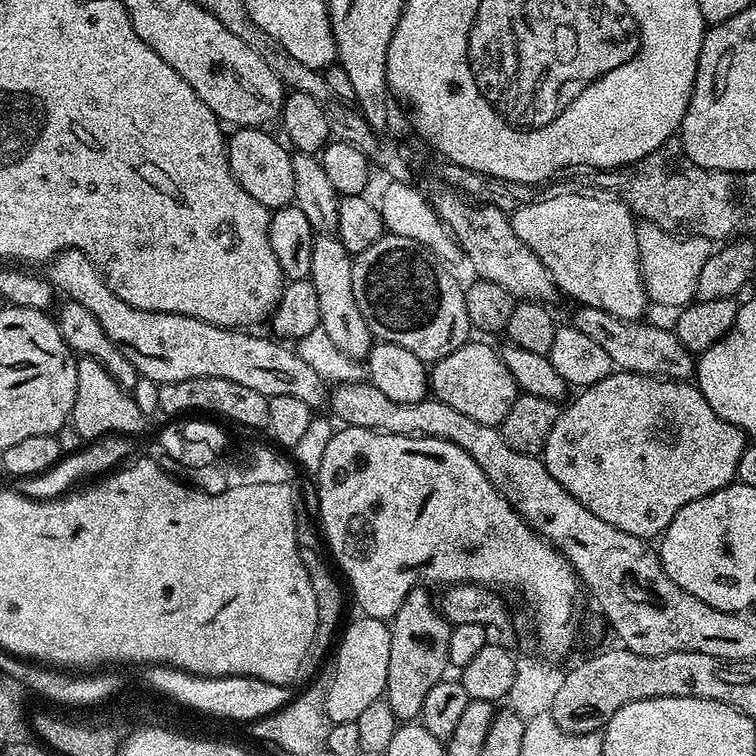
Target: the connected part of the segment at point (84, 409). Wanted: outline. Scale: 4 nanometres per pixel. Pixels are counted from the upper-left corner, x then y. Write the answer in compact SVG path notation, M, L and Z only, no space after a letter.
M77 359L76 373L78 374L78 390L74 394L74 410L70 423L78 430L81 441L91 442L100 440L103 436L135 437L135 432L144 428L146 414L138 410L138 402L131 391L122 389L105 368L100 367L94 360Z

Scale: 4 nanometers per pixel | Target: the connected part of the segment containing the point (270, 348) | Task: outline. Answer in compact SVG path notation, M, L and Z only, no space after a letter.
M63 248L58 255L47 261L46 279L52 283L61 297L78 302L90 310L90 314L98 320L98 326L106 330L108 337L116 343L116 347L130 358L137 373L143 379L151 380L153 385L159 386L170 382L186 382L190 378L226 378L226 382L238 382L238 386L247 386L250 390L258 390L263 396L277 396L290 394L294 398L302 398L314 410L319 409L326 400L326 381L316 373L313 367L299 358L298 354L287 343L279 339L267 340L264 336L251 336L251 331L237 330L235 328L219 328L216 324L207 324L198 318L184 316L180 312L155 312L142 310L122 302L114 290L104 281L104 277L90 262L86 254L77 248Z

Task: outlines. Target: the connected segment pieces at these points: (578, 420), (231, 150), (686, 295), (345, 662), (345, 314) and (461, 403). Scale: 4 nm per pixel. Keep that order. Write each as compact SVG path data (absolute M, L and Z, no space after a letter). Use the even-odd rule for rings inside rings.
M614 370L609 376L602 378L602 382L577 391L575 395L563 405L560 417L554 422L544 443L542 459L546 470L550 470L550 474L554 474L554 482L558 482L571 496L578 498L578 502L582 502L582 506L586 506L586 510L590 510L590 514L598 514L598 518L602 518L602 522L610 522L610 526L618 526L618 530L622 530L626 534L634 534L639 540L656 538L663 534L666 526L670 526L674 514L678 514L678 510L682 510L682 506L711 492L717 492L719 488L724 488L737 479L738 462L746 447L744 431L738 426L718 418L718 414L714 414L714 410L710 410L710 402L706 402L706 398L700 393L695 383Z
M236 128L227 137L228 161L230 174L250 194L258 198L262 206L270 210L285 208L294 201L294 170L292 169L292 152L283 143L279 144L264 128Z
M647 222L637 227L636 237L641 256L644 287L649 299L654 304L670 306L672 310L691 303L696 297L699 275L706 266L706 259L713 254L713 241L701 236L681 236Z
M361 615L348 629L341 631L335 645L336 657L332 660L332 681L326 690L326 714L332 724L356 722L358 714L370 702L385 695L386 674L390 674L390 638L392 629L373 616ZM340 644L340 645L339 645Z
M320 234L312 241L310 254L310 274L314 290L318 293L318 310L320 326L324 327L330 341L342 354L357 361L363 361L373 346L374 337L366 326L366 318L362 318L362 310L358 310L358 302L354 302L354 278L352 277L353 253L342 246L335 235Z
M463 344L454 354L435 361L430 368L430 392L433 397L454 410L462 410L470 418L483 424L498 426L506 418L506 410L516 400L518 389L510 370L506 370L500 353L488 344Z

